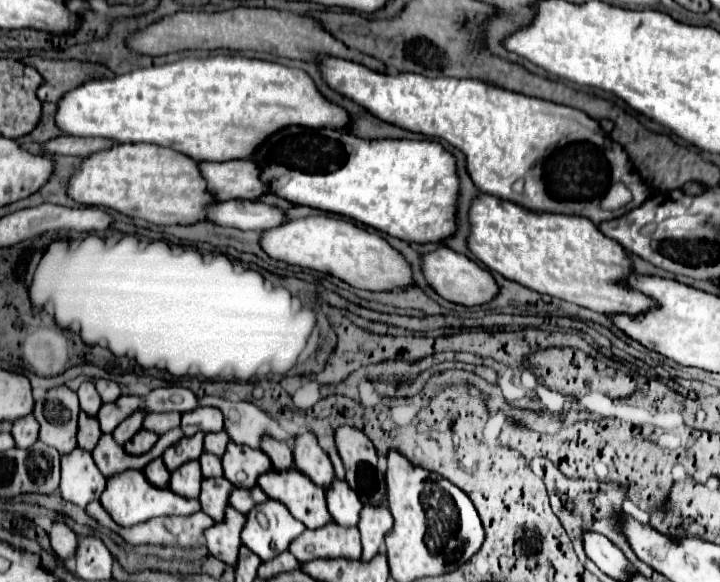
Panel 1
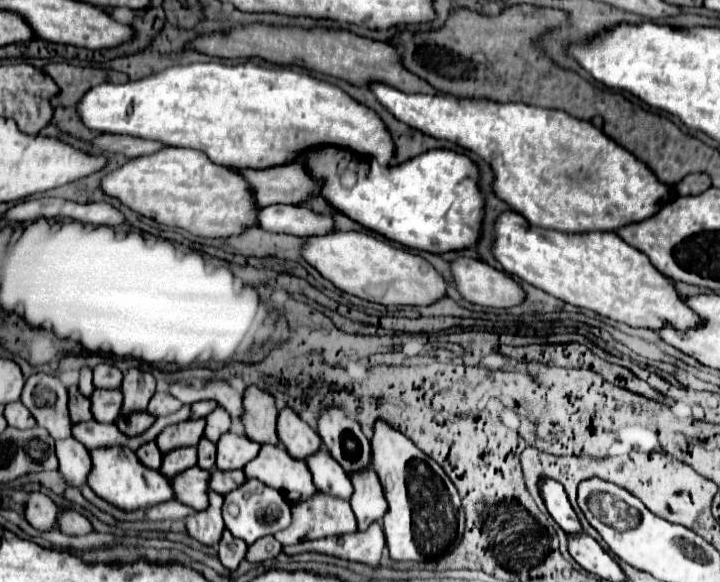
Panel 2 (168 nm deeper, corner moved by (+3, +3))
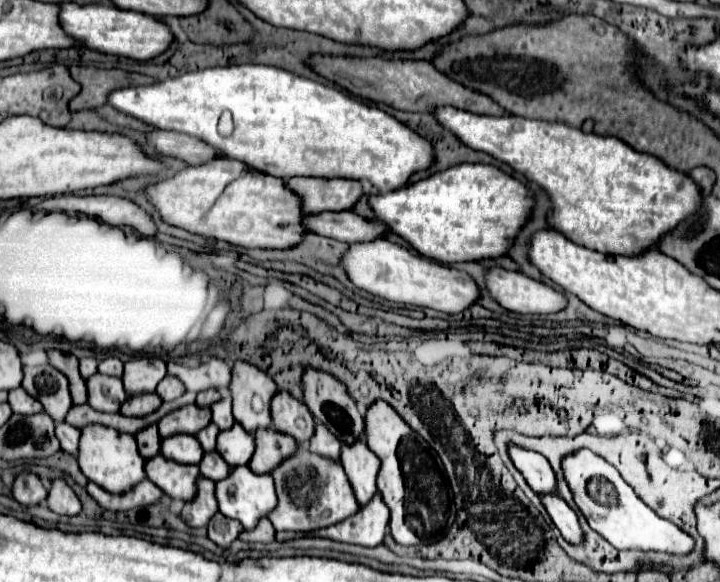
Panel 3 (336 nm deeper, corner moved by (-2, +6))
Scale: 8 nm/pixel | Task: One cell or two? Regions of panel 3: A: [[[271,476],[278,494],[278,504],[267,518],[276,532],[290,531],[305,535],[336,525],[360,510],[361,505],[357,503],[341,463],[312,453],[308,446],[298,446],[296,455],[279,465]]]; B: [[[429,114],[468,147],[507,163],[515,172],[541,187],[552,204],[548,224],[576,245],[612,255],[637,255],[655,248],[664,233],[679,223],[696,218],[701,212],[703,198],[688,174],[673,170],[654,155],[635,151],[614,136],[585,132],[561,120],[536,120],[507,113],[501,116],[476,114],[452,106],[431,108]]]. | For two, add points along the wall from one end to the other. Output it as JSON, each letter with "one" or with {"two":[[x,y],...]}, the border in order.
{"A":"one","B":"one"}

